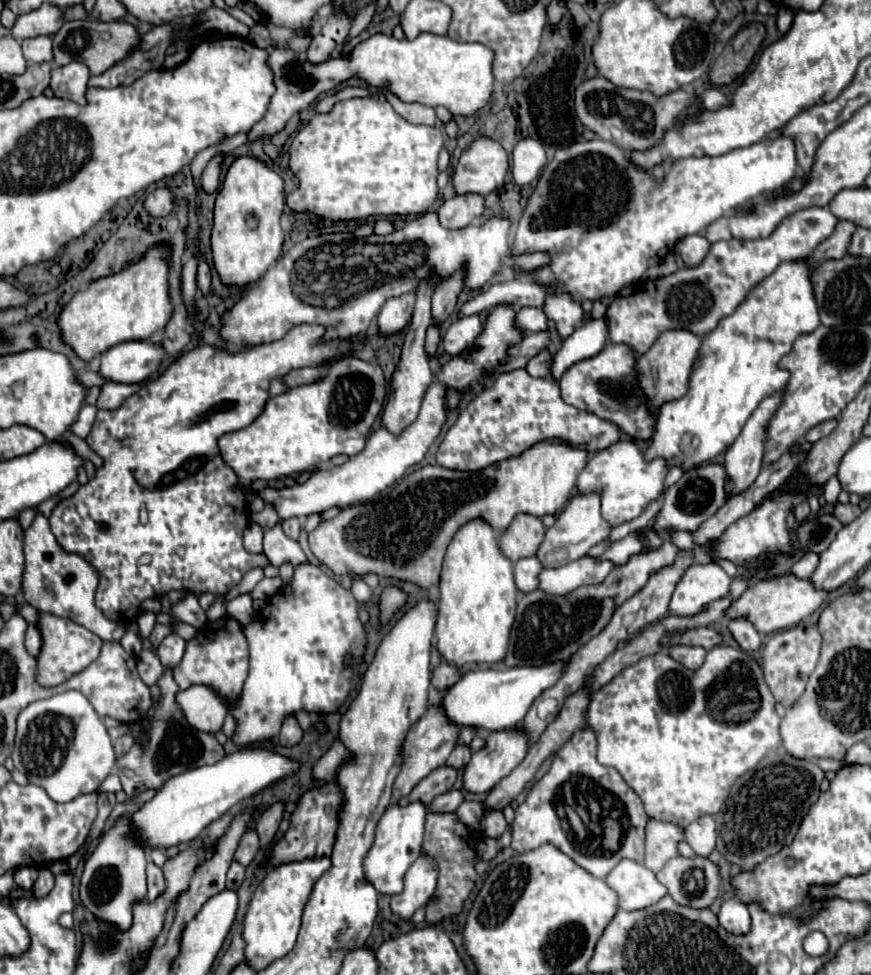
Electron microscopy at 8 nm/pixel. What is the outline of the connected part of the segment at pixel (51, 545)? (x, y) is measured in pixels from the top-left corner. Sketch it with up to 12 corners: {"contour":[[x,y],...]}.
{"contour":[[37,514],[25,530],[23,598],[103,642],[125,628],[95,606],[99,576]]}

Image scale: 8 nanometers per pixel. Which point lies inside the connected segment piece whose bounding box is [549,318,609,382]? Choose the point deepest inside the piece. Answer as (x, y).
(587, 340)

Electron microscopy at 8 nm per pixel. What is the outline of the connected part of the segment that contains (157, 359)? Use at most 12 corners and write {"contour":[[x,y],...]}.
{"contour":[[127,340],[101,358],[113,382],[143,382],[165,350],[149,340]]}

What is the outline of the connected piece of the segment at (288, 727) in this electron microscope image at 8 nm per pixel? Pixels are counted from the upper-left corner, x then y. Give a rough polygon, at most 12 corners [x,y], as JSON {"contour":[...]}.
{"contour":[[295,714],[283,720],[281,746],[295,746],[303,738]]}

